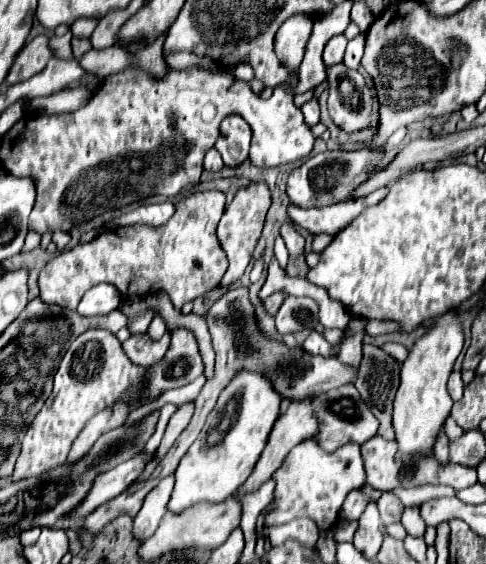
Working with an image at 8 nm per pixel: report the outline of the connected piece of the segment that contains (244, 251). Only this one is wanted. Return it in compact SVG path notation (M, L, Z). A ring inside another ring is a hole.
M266 182L248 184L246 188L242 188L234 196L232 204L226 208L226 212L224 212L224 216L222 216L220 224L218 224L218 240L220 240L226 256L228 256L228 262L230 262L226 274L224 274L222 282L220 282L222 286L228 286L228 284L236 282L244 274L248 262L252 260L252 250L254 250L254 246L256 246L258 238L260 238L268 208L270 208L270 190L268 190Z

